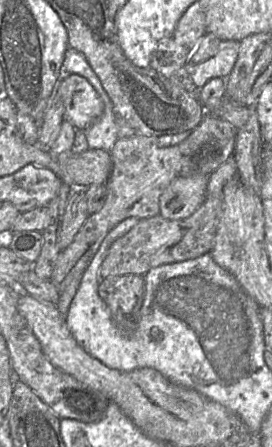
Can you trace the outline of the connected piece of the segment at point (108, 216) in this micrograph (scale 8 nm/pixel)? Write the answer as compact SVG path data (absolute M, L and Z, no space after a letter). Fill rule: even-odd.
M205 113L200 124L184 141L175 146L160 147L157 137L139 133L117 139L110 151L113 167L105 183L107 196L103 207L88 217L72 243L61 250L56 259L50 281L59 294L74 278L83 277L101 243L117 224L129 217L145 219L159 214L160 196L178 176L183 159L213 137L218 121L214 115Z

